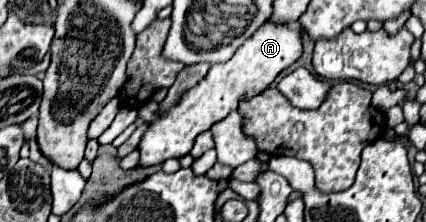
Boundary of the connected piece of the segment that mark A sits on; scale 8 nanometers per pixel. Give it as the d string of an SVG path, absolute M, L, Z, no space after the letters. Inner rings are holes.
M264 23L244 45L240 45L236 49L236 53L232 55L232 59L228 59L226 63L220 63L220 65L212 65L208 75L196 85L192 87L190 91L186 91L180 99L180 103L176 107L172 107L168 113L164 113L162 117L154 119L152 121L152 101L146 103L144 107L140 107L138 111L138 117L142 117L146 123L150 123L148 131L144 133L138 149L140 149L140 165L156 165L156 163L164 163L166 159L170 157L176 157L180 159L182 155L190 153L192 145L194 145L194 139L202 133L202 131L208 131L216 121L220 121L222 117L226 117L230 111L234 111L238 107L238 99L242 95L248 95L252 97L252 93L260 93L260 89L266 89L276 77L280 71L284 71L286 67L290 67L296 59L300 59L302 55L302 39L300 39L300 33L302 29L296 27L296 25L268 25Z

